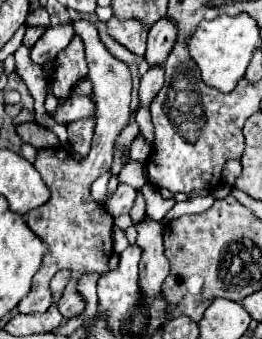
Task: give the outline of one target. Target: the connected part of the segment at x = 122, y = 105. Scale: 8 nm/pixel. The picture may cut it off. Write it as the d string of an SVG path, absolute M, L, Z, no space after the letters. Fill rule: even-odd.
M77 20L75 22L75 32L85 40L85 56L89 64L89 80L93 84L93 94L97 102L97 120L95 120L95 136L91 144L91 152L83 160L72 160L70 153L63 148L45 148L39 150L37 160L33 162L35 168L39 170L43 182L47 184L51 192L51 200L47 200L43 206L31 210L27 214L27 224L29 228L49 244L49 252L45 256L45 262L41 270L33 278L33 288L31 292L19 302L19 312L31 314L31 312L45 312L51 304L51 290L49 290L49 280L55 276L57 270L67 268L71 270L71 280L65 288L65 294L59 302L59 310L65 318L77 316L85 310L85 298L77 290L77 282L83 274L99 274L105 276L109 272L109 258L113 254L113 240L111 240L111 230L113 230L113 218L105 210L105 206L97 204L89 188L91 184L105 172L111 170L113 162L113 144L121 130L129 124L131 120L131 72L125 62L115 58L105 44L99 38L97 26L87 20Z

